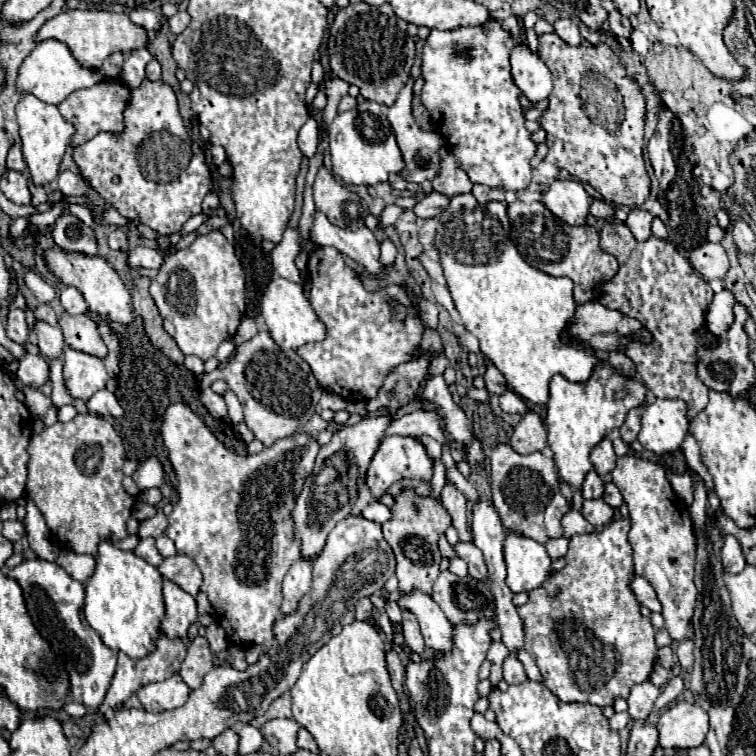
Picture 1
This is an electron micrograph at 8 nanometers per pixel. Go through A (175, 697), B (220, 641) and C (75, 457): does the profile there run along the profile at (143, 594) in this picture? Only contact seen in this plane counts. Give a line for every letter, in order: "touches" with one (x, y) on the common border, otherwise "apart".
A: apart
B: apart
C: touches (99, 543)

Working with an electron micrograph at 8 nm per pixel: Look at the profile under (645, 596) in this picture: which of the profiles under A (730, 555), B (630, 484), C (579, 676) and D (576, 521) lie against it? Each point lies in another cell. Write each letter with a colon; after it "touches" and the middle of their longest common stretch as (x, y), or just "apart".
A: apart
B: touches (652, 587)
C: touches (632, 592)
D: apart

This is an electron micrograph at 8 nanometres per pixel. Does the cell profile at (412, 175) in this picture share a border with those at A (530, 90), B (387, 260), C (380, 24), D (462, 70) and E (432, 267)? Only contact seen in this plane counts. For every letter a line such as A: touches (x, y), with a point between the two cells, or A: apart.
A: apart
B: apart
C: touches (399, 92)
D: touches (440, 135)
E: apart

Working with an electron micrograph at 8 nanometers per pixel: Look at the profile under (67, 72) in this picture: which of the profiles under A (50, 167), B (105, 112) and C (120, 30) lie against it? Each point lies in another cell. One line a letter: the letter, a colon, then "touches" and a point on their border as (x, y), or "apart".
A: touches (40, 99)
B: touches (80, 88)
C: touches (69, 52)

